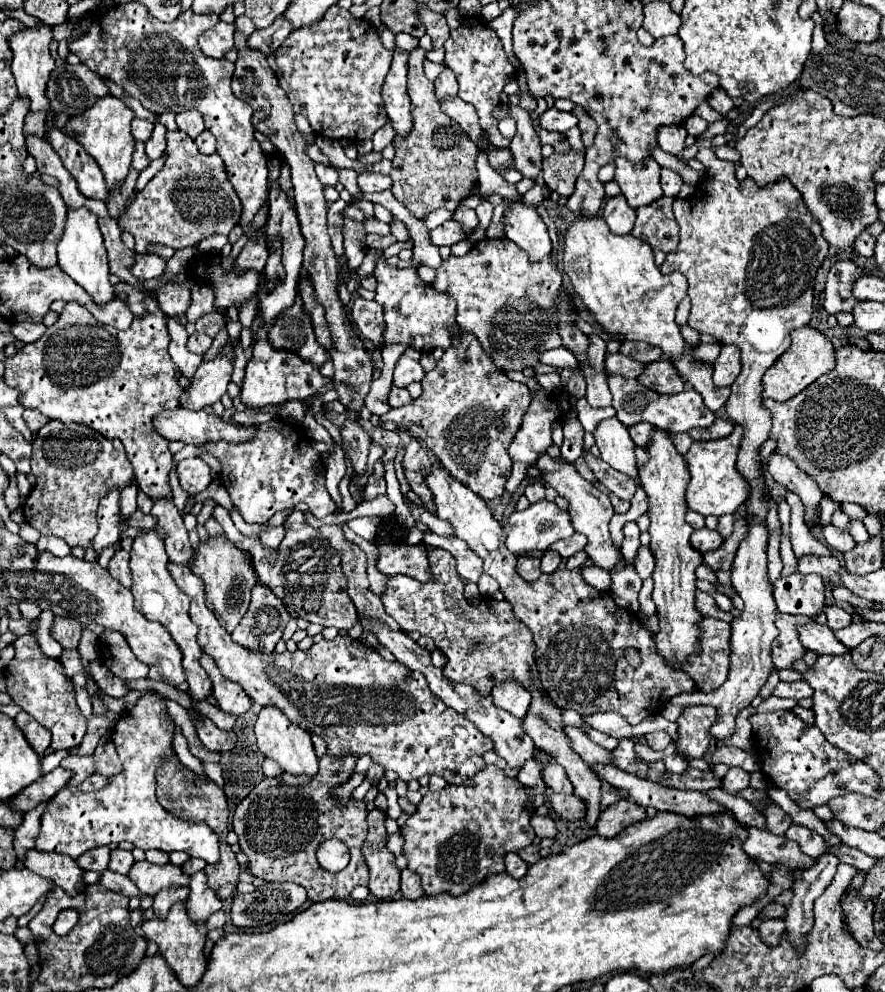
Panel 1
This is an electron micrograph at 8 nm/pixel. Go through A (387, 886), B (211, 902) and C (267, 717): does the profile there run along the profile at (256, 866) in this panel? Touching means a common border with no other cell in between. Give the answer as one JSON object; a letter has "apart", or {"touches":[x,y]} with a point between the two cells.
{"A":{"touches":[362,851]},"B":"apart","C":{"touches":[304,774]}}

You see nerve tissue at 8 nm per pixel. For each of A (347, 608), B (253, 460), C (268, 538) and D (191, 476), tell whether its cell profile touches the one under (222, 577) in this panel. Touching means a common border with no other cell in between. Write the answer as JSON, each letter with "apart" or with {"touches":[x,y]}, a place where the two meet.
{"A":{"touches":[233,544]},"B":"apart","C":"apart","D":"apart"}

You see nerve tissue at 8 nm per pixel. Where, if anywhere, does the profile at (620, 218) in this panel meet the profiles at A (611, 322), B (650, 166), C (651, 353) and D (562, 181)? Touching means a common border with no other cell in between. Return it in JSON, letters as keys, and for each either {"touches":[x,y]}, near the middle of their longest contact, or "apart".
{"A":{"touches":[610,229]},"B":{"touches":[627,202]},"C":"apart","D":"apart"}

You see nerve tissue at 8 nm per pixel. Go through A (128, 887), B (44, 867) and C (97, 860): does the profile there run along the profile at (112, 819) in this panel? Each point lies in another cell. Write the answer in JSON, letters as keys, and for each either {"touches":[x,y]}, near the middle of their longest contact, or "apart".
{"A":"apart","B":{"touches":[55,852]},"C":{"touches":[90,848]}}

